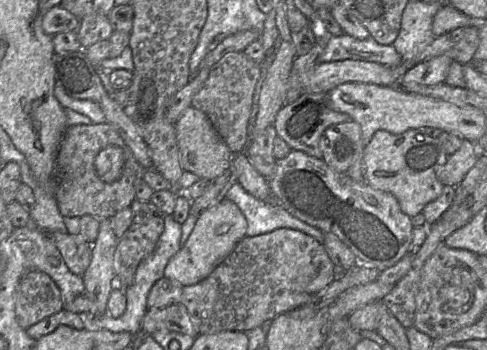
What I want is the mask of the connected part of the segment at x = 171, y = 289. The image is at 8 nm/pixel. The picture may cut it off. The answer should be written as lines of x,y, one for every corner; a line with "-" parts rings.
280,228
270,233
244,237
209,276
194,285
184,286
165,277
159,279
149,291
147,310
182,304
199,333
247,332
255,327
261,327
264,322
271,321
280,314
307,304
335,279
336,267
323,244
300,231

